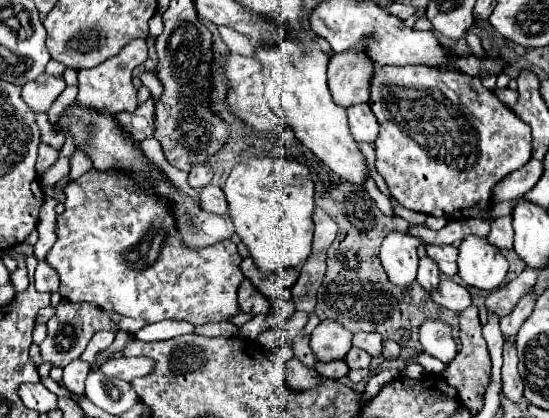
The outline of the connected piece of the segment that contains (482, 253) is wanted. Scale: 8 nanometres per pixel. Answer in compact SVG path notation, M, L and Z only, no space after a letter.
M468 235L458 247L458 275L470 287L498 289L508 273L508 261L486 237Z

